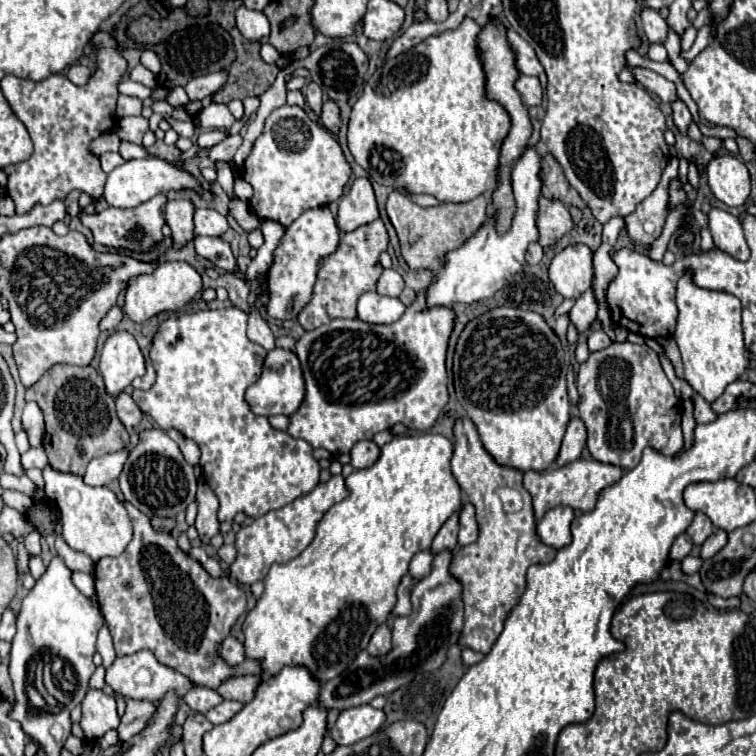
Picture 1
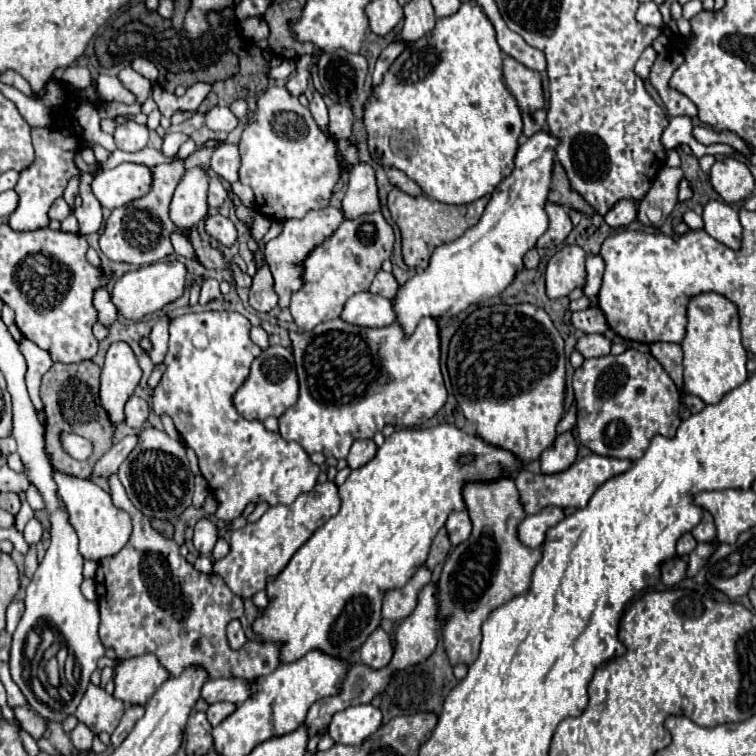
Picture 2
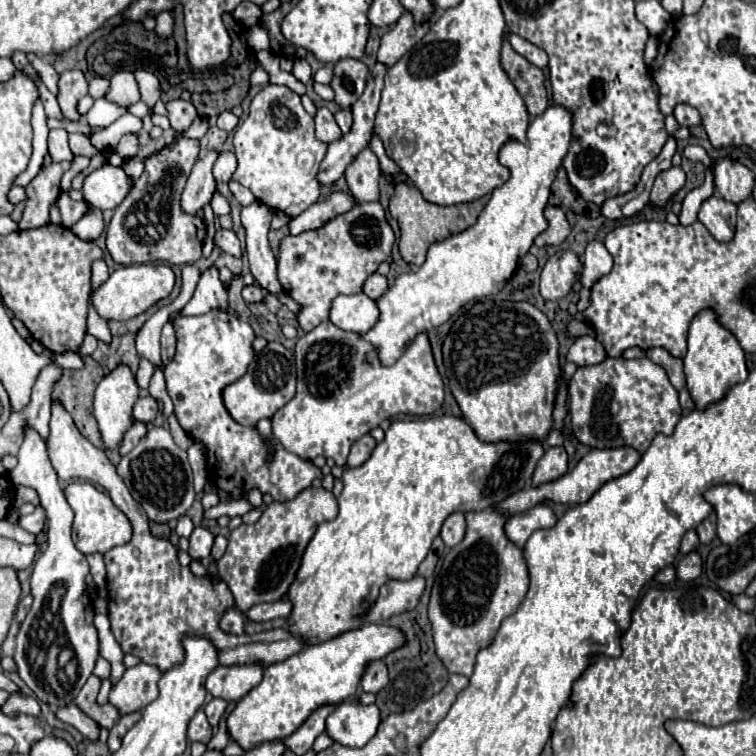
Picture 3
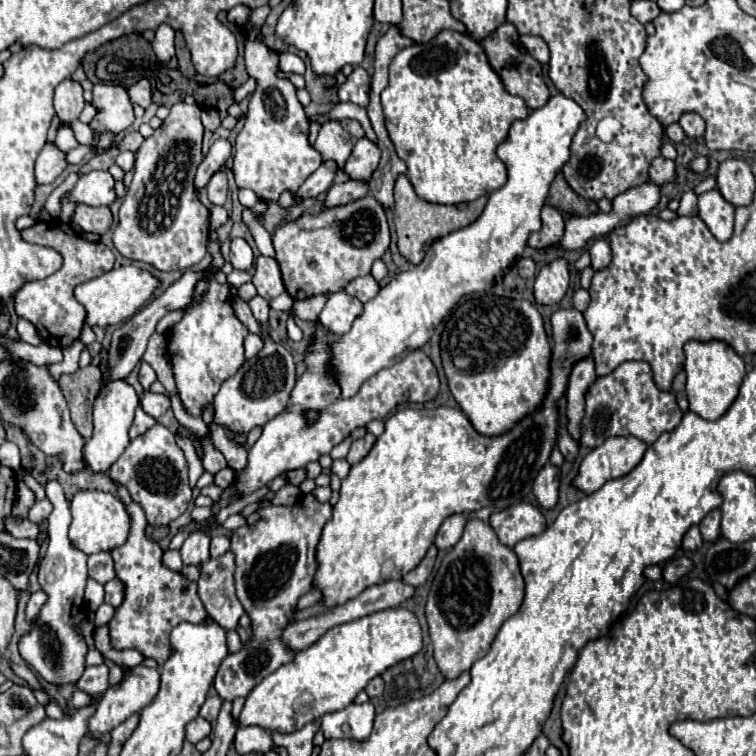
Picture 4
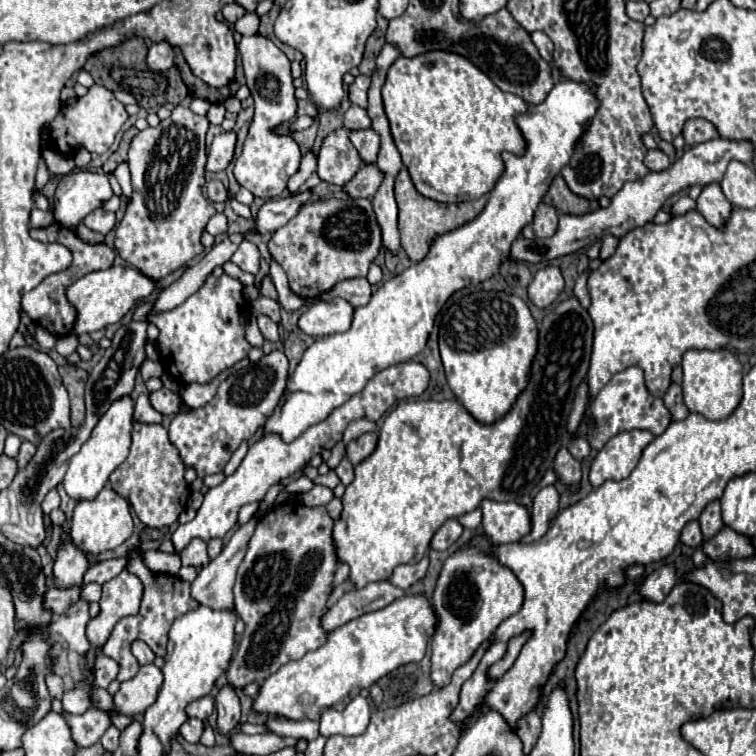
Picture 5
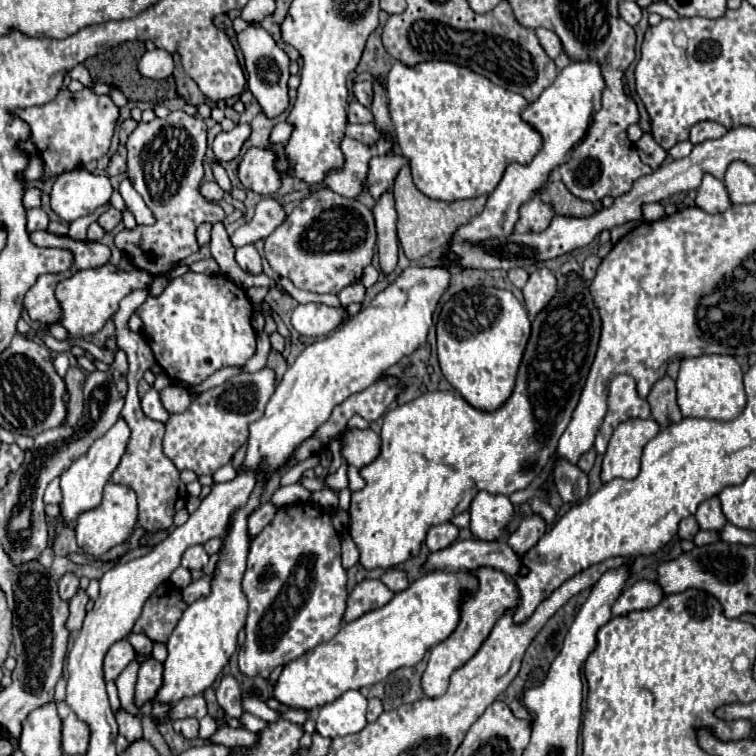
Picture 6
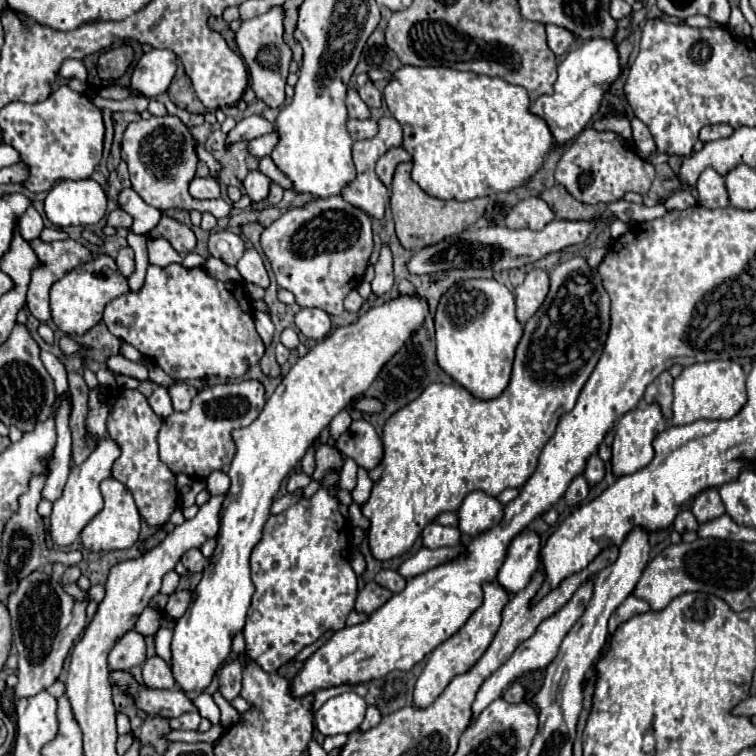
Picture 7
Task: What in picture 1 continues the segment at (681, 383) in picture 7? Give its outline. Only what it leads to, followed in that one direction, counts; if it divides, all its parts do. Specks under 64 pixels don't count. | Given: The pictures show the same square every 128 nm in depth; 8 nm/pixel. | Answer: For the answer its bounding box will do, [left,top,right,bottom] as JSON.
[674,274,748,404]

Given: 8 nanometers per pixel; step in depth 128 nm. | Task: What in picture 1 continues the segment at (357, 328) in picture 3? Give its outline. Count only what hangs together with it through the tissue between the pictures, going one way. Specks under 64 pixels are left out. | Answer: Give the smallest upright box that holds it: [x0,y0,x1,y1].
[356,292,406,324]

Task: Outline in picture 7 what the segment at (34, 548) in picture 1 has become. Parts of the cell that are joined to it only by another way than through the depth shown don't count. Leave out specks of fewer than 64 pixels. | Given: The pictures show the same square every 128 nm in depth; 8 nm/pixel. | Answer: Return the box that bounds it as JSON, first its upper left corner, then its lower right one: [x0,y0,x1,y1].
[40,352,72,502]

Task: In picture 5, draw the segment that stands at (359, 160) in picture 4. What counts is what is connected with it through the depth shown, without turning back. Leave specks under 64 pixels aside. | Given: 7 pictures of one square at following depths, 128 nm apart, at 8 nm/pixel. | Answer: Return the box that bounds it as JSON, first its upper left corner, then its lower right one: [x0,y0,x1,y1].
[350,128,380,162]

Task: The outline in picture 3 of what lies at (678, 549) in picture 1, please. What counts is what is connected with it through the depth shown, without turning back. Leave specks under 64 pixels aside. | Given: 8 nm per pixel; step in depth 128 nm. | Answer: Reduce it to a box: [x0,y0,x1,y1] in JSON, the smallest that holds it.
[680,530,698,554]

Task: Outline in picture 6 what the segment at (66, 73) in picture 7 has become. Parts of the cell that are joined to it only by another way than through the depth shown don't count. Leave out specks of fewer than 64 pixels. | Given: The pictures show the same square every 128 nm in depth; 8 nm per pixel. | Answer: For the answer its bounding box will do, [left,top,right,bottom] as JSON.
[68,64,92,86]

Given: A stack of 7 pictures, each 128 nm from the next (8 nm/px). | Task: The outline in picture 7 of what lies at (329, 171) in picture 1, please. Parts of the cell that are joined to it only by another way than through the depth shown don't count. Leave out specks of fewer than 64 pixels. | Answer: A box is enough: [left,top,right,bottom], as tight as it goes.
[236,6,292,202]

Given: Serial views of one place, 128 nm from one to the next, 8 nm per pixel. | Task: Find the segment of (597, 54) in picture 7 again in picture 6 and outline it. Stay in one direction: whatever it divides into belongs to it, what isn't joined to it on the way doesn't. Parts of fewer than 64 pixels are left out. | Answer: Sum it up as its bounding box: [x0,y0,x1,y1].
[458,60,604,240]

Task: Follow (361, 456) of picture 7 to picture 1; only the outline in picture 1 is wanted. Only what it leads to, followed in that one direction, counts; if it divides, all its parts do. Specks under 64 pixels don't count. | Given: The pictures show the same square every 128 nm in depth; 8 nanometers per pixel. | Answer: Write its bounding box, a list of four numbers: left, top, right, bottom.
[350,440,380,470]

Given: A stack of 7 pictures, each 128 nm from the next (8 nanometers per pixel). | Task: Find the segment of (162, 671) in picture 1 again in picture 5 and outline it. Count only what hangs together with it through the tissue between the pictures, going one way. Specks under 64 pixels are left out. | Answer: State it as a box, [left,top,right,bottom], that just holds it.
[52,664,162,746]

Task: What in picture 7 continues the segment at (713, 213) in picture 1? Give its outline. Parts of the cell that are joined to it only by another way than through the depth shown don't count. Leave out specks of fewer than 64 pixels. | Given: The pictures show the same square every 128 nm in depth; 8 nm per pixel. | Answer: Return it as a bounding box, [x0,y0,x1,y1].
[696,168,728,208]

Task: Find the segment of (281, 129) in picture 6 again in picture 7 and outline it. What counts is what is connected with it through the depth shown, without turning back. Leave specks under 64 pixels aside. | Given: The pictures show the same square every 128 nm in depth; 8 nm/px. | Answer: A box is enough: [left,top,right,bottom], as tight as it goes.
[248,130,278,158]

